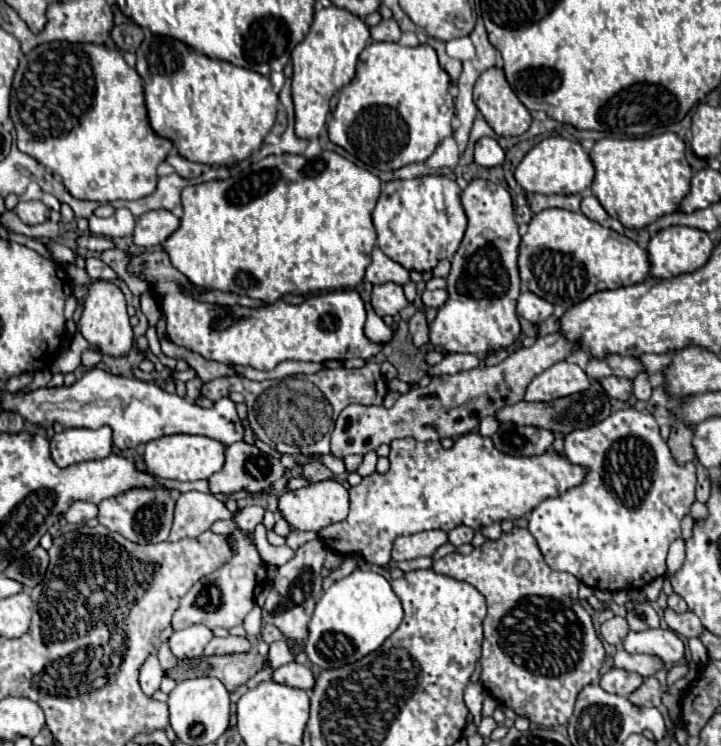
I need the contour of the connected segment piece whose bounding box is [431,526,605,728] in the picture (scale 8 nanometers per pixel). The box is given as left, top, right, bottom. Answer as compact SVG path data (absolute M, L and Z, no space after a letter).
M517 526L511 532L503 532L499 540L487 540L483 546L473 548L473 552L467 556L449 554L441 560L435 560L431 570L475 586L487 600L487 616L483 620L483 654L479 660L481 684L487 694L535 724L547 728L567 724L579 690L599 676L605 660L605 648L591 626L591 616L577 598L579 580L573 574L551 570L545 564L531 532Z

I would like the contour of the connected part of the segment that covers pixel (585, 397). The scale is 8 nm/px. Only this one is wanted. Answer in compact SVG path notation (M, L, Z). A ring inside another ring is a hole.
M591 380L591 388L567 398L559 398L559 400L551 400L551 402L527 402L521 400L513 406L503 406L503 410L495 412L495 420L499 424L517 424L517 426L535 426L535 428L545 428L551 430L553 434L563 434L567 436L571 430L579 430L579 428L587 428L593 426L597 422L601 422L603 418L607 418L611 414L611 404L609 404L609 396L605 394L605 390L601 388L601 384L597 380Z

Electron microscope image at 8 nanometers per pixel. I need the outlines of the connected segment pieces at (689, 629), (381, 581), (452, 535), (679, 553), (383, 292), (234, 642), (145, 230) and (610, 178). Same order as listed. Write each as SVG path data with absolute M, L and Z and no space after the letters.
M665 608L663 618L665 618L667 626L681 638L695 638L695 636L701 636L701 632L703 632L703 624L689 610L683 614L675 614L671 608Z
M357 568L347 578L333 582L333 586L317 600L305 652L321 670L339 668L377 650L395 632L401 620L403 608L391 590L389 580L377 572Z
M457 526L457 528L453 528L453 530L449 532L449 542L451 542L453 546L469 544L471 538L473 538L473 534L475 534L475 530L471 530L471 528L467 528L467 526Z
M677 538L677 540L673 540L673 544L669 548L667 572L675 574L679 570L679 566L683 564L683 560L685 560L685 542L683 542L683 538Z
M387 282L383 286L375 286L371 292L371 306L379 316L399 314L399 310L403 310L407 306L403 288L393 282Z
M227 636L227 638L213 638L203 654L205 656L213 656L213 654L237 654L237 652L249 652L251 644L247 638L241 636Z
M151 210L137 218L133 242L143 248L157 246L163 244L177 228L179 228L179 218L173 216L169 210Z
M673 132L645 138L603 138L595 142L589 156L595 166L591 192L625 228L641 230L657 218L677 212L679 202L689 194L693 170L685 160L685 142Z

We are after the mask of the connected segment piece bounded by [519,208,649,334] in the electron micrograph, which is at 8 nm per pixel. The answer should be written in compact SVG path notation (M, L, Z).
M547 208L531 218L527 234L521 238L519 272L527 290L555 306L551 322L541 326L543 334L549 334L559 330L559 316L567 308L591 294L643 282L649 276L649 256L631 238L589 220L581 212Z

